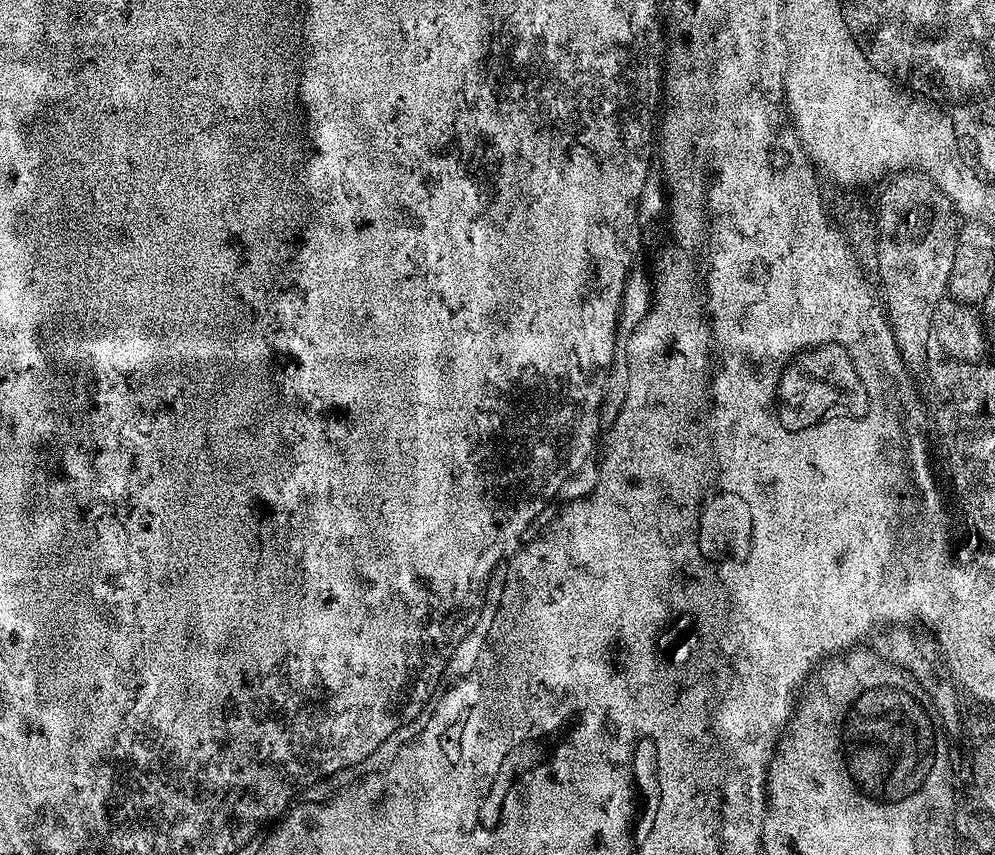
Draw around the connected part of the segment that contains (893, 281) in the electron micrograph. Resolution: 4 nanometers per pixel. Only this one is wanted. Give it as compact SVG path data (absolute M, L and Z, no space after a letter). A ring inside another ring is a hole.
M904 170L893 175L880 196L880 208L875 209L876 218L876 262L874 271L880 275L879 291L888 314L888 321L894 330L900 356L909 369L916 368L930 352L932 323L935 308L948 296L948 279L954 267L954 246L958 242L961 217L956 205L932 181L931 175L916 170Z

